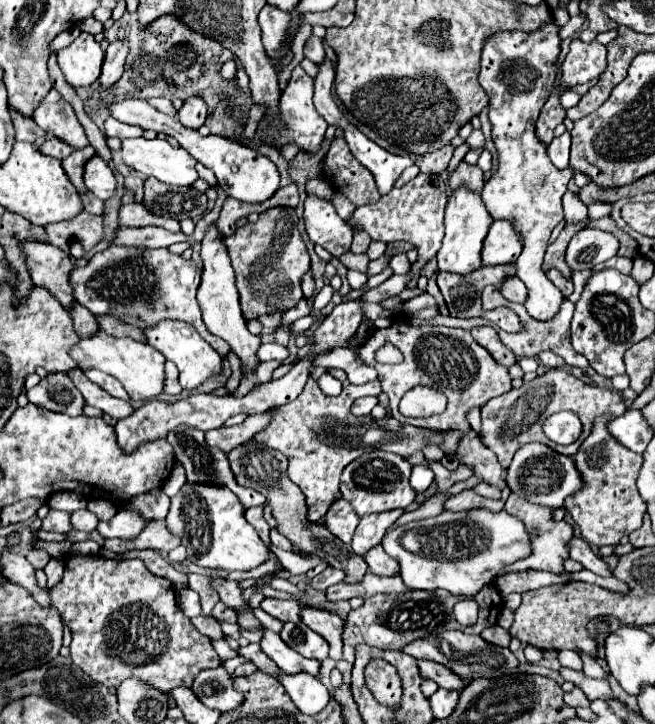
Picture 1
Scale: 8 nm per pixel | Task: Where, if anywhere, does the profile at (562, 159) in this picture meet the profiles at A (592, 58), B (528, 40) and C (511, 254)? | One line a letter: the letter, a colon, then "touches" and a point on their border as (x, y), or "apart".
A: apart
B: touches (552, 162)
C: apart

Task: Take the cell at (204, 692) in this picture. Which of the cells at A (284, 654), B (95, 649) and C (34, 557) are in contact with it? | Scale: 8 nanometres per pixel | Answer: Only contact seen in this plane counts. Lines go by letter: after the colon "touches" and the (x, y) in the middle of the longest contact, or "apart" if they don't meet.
A: apart
B: touches (201, 671)
C: apart

